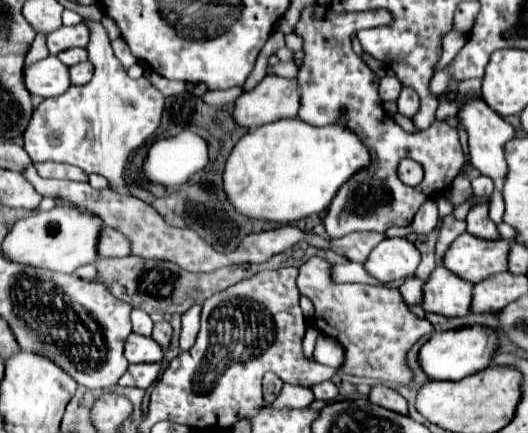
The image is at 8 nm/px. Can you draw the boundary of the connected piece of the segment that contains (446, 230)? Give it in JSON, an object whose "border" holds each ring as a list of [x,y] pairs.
{"border":[[[454,214],[446,216],[440,224],[440,236],[438,236],[438,244],[436,244],[436,262],[442,262],[444,252],[448,250],[448,246],[466,230],[466,222],[458,220]]]}

